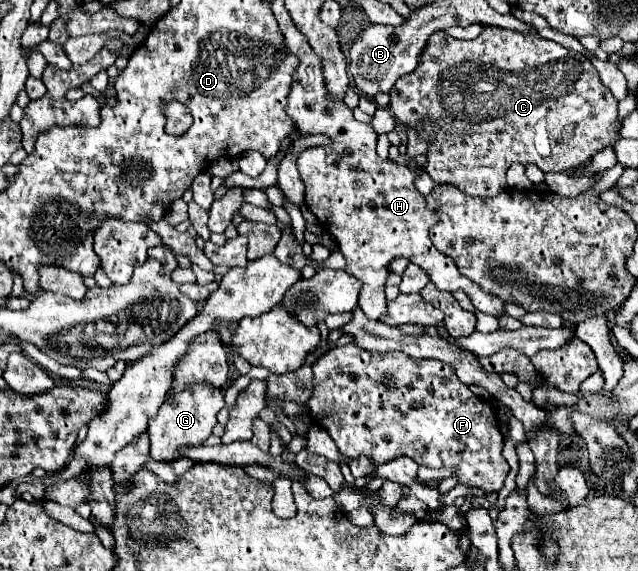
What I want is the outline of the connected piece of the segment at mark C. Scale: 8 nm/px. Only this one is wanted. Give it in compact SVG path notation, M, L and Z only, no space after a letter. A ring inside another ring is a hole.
M487 25L483 27L481 35L473 41L459 41L449 37L445 31L439 31L435 35L431 35L419 65L415 71L411 71L411 75L403 75L403 79L397 79L395 87L389 91L389 111L391 115L403 123L405 127L413 127L417 131L423 129L423 121L425 119L433 119L439 125L439 133L435 133L431 137L431 145L427 149L427 165L425 171L427 175L437 181L437 183L453 183L457 185L461 191L475 195L475 197L495 197L501 191L508 189L506 180L507 169L511 167L511 163L537 163L541 171L553 171L553 173L569 173L579 169L581 165L585 165L595 153L599 153L601 149L605 149L607 145L613 145L619 139L617 133L617 101L613 97L613 93L601 83L597 69L591 65L591 61L581 55L575 53L571 49L565 49L563 45L549 41L545 37L539 37L537 33L519 33L519 31L511 31L511 29L503 29L503 27L495 27L495 25Z

